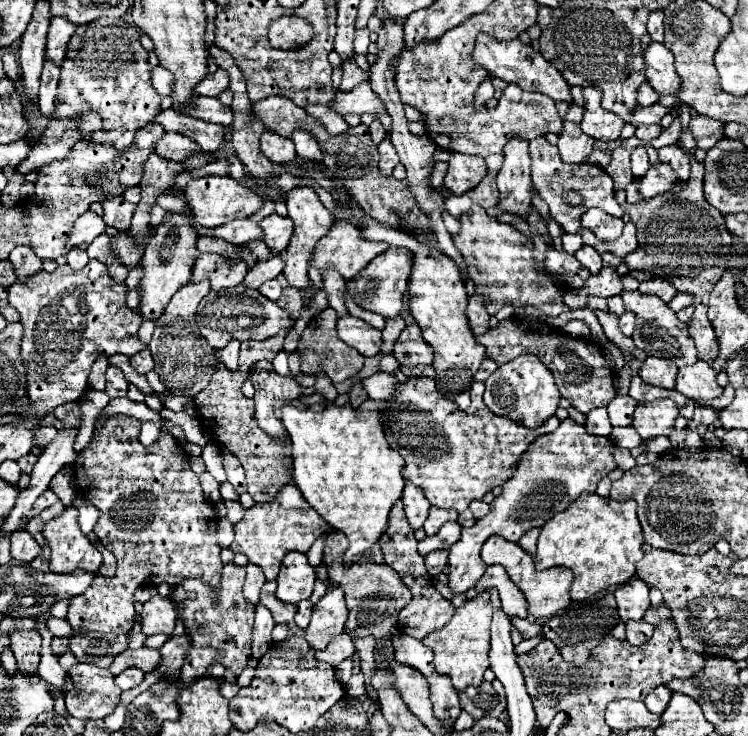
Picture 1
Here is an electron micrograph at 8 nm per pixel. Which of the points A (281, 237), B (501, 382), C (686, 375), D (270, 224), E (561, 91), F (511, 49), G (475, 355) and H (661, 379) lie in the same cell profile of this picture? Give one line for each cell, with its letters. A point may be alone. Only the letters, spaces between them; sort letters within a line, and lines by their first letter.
A D
B
C
E F
G
H

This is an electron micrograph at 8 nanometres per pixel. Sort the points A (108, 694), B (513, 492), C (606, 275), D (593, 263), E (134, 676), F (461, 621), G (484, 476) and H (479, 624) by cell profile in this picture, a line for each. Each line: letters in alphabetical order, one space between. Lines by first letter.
A
B
C
D
E
F H
G

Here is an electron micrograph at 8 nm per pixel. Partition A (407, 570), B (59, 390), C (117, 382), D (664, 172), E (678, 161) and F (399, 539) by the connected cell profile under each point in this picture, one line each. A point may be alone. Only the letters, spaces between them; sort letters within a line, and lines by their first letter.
A F
B
C
D
E

